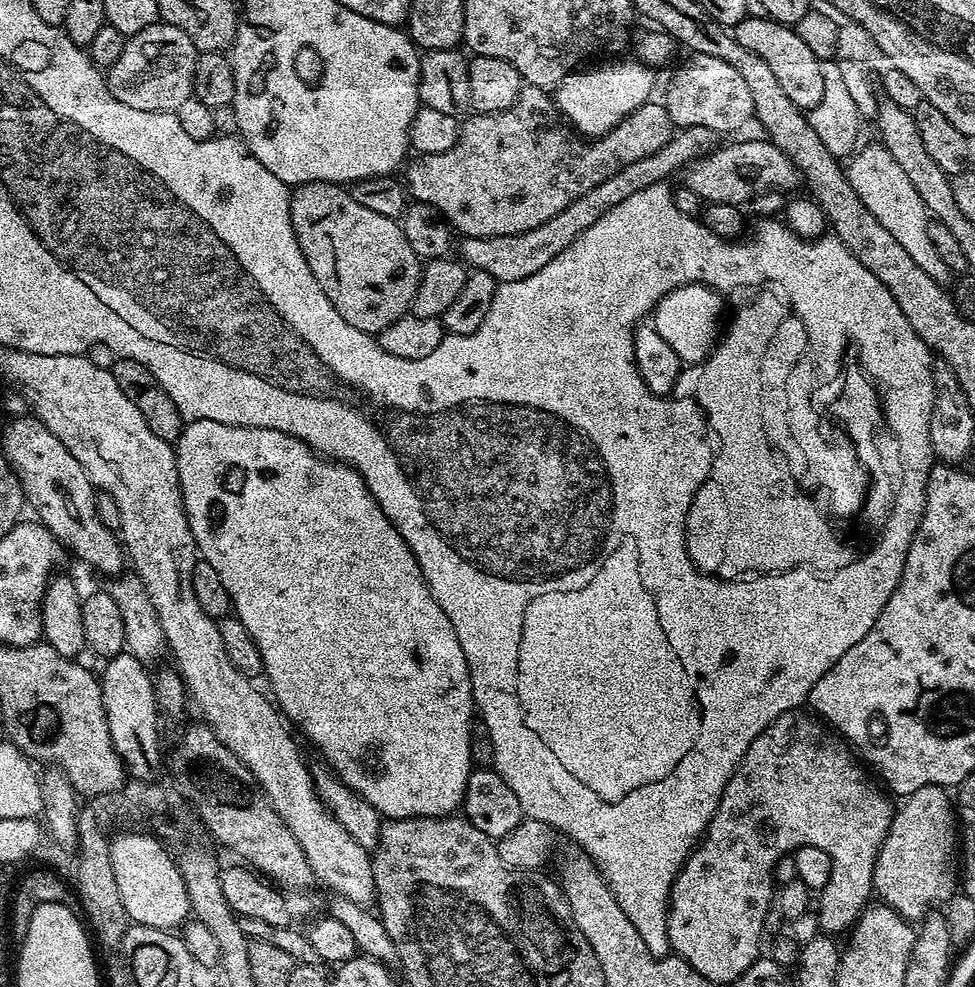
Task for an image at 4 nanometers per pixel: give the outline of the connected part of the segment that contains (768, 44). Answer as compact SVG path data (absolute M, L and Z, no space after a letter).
M749 14L734 26L734 35L739 44L746 46L746 50L758 54L758 58L762 58L766 66L770 66L774 78L778 78L782 90L786 90L786 98L790 98L794 106L801 110L809 110L822 101L822 60L802 42L795 27L769 20L763 14Z

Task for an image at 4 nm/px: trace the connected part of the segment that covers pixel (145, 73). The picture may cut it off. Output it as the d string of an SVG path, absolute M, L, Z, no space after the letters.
M163 22L146 26L146 30L125 39L118 62L107 68L106 79L110 94L114 94L118 102L134 106L134 110L174 114L182 102L193 99L197 55L194 42L190 42L190 38L186 38L185 32L178 30L178 26Z

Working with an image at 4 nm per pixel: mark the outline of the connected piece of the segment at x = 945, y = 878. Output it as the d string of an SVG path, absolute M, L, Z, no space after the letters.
M924 786L905 797L901 804L893 813L890 830L876 857L872 883L883 903L903 918L916 922L935 909L932 907L946 904L949 897L955 895L958 886L958 874L954 872L954 858L958 856L958 818L949 791L938 786Z

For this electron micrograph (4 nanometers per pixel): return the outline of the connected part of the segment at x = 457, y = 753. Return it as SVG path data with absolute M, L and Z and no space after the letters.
M194 420L185 423L184 433L175 441L174 447L184 509L192 527L192 537L196 539L197 553L210 562L214 570L218 570L218 578L232 599L234 615L254 638L258 654L262 654L263 675L268 676L271 695L279 711L293 725L296 723L300 727L299 735L304 735L324 755L328 763L325 765L339 776L340 781L370 802L381 817L401 820L415 816L453 815L463 805L466 782L474 770L470 754L474 701L466 654L462 654L458 634L454 634L454 626L450 618L446 618L446 610L438 606L410 546L406 546L402 534L398 534L390 518L386 518L359 472L349 464L329 460L313 452L311 446L297 436L269 428L243 428Z

